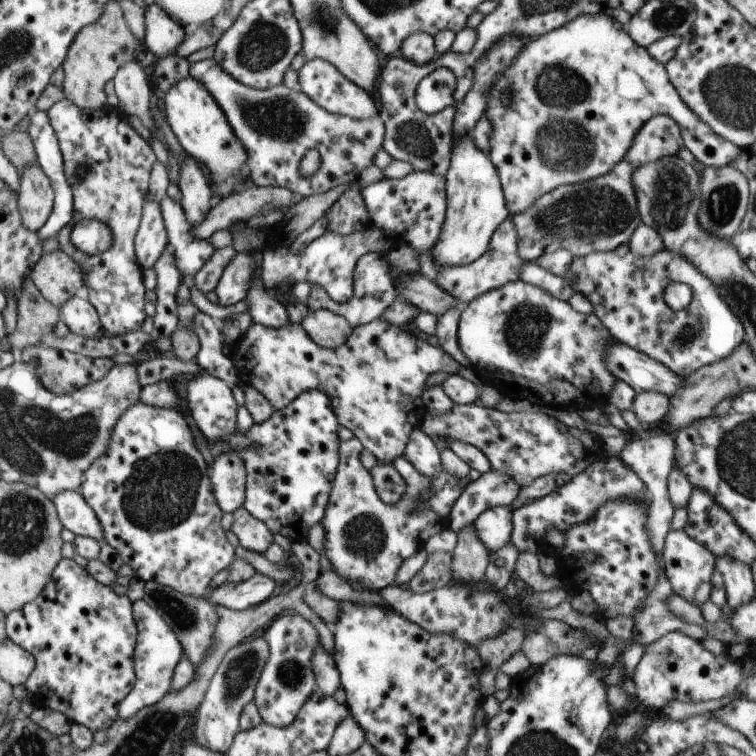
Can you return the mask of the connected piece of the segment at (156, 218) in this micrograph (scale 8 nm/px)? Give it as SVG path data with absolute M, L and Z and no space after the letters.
M148 192L144 194L141 223L136 233L134 248L136 260L142 268L152 268L168 247L168 232L164 226L161 204Z

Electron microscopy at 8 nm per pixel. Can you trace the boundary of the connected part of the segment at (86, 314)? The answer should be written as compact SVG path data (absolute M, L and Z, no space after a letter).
M74 296L66 304L59 307L59 312L61 320L68 326L70 333L86 338L98 336L96 330L100 332L100 322L102 320L96 318L96 310L88 300L84 300L80 296Z

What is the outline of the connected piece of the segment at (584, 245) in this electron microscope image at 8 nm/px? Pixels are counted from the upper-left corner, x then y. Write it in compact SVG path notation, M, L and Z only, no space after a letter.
M620 161L606 176L600 176L594 182L558 186L538 198L528 210L510 215L517 230L520 258L532 263L559 249L568 250L575 258L599 250L615 251L621 244L628 243L642 224L632 181L634 171L630 162Z

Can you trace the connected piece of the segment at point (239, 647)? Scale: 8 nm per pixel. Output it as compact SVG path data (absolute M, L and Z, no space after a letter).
M262 634L236 644L227 652L219 668L216 669L215 676L211 678L211 686L197 710L193 737L200 746L220 753L228 752L239 734L243 710L255 700L256 686L259 685L258 680L268 662L269 654L268 642L264 640Z

